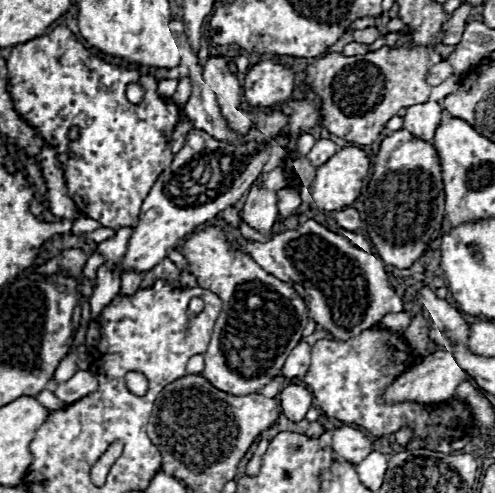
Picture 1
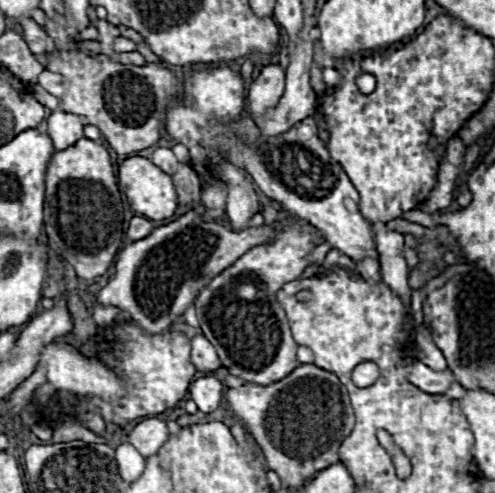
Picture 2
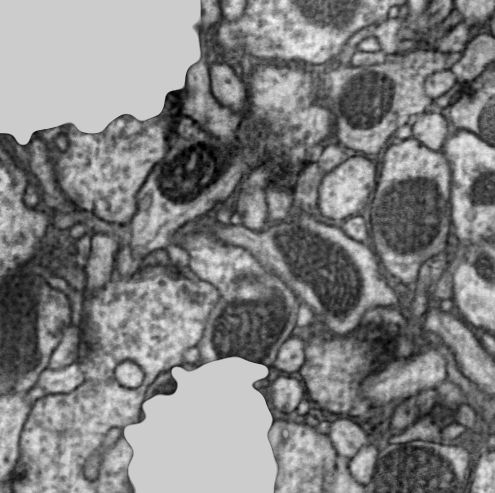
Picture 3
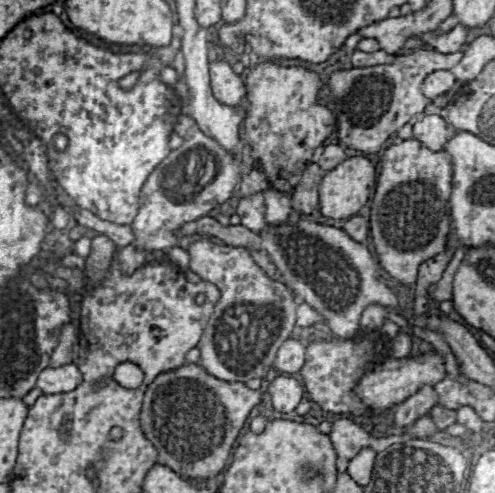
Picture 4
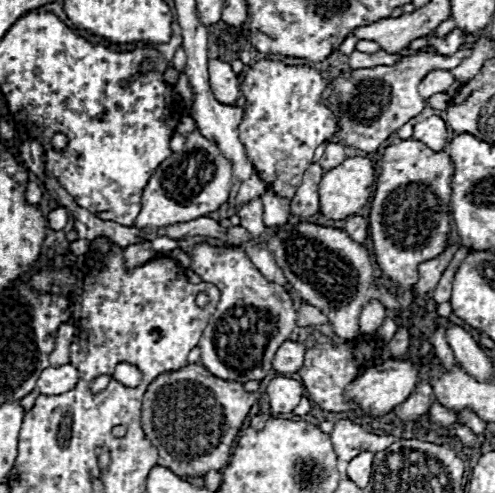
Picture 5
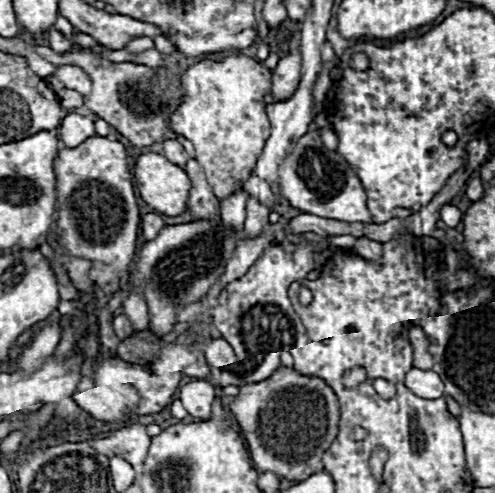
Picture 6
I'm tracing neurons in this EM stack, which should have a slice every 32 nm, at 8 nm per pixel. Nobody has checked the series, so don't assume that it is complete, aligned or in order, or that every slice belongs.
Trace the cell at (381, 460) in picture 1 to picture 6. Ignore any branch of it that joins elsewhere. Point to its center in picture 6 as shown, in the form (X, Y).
(122, 474)

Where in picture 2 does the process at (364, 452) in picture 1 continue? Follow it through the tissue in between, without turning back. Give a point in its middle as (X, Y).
(147, 437)

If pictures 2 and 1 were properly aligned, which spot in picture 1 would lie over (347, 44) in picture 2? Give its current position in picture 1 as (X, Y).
(154, 53)

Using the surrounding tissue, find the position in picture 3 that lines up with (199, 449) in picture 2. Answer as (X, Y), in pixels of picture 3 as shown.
(295, 449)

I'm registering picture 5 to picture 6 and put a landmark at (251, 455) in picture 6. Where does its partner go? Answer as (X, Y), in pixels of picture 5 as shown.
(229, 452)

